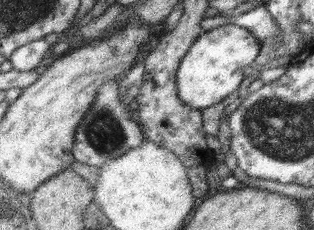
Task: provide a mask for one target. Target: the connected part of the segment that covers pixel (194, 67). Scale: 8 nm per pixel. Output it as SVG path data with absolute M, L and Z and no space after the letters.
M221 25L207 29L198 36L180 59L175 82L177 96L190 107L204 109L222 101L236 91L238 84L249 72L249 65L258 55L260 41L253 33L237 25Z

